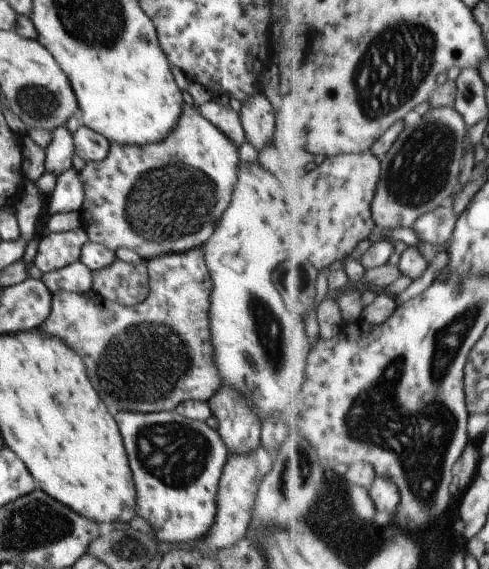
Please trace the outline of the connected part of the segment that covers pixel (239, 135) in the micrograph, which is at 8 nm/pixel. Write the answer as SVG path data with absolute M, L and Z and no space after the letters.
M217 98L198 106L199 113L210 121L219 131L223 131L239 148L246 142L245 132L239 114L229 105L224 106Z

